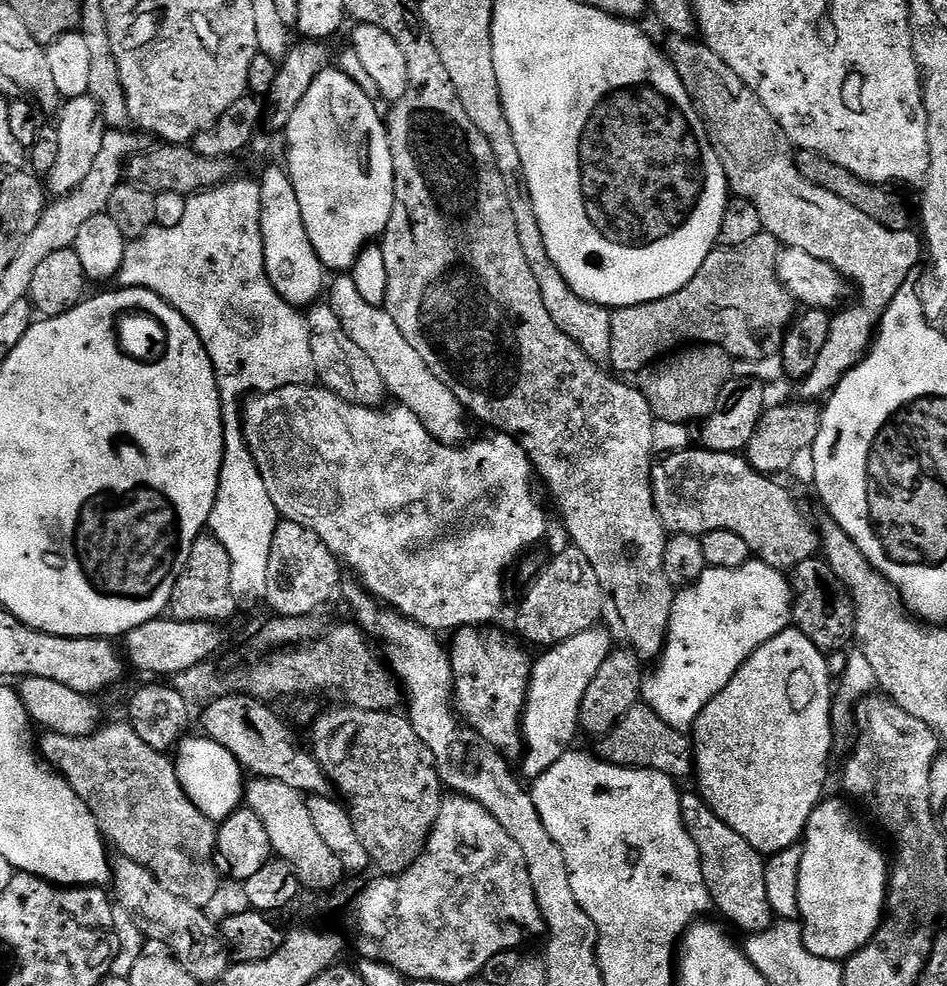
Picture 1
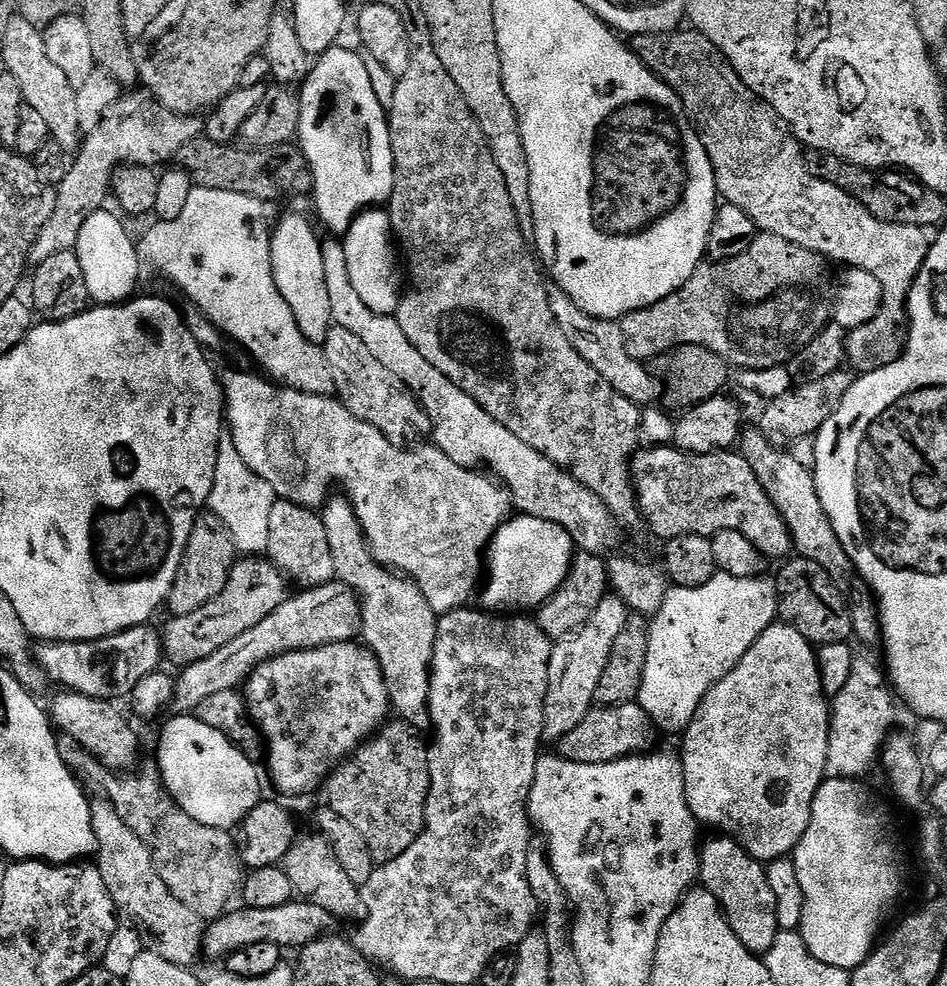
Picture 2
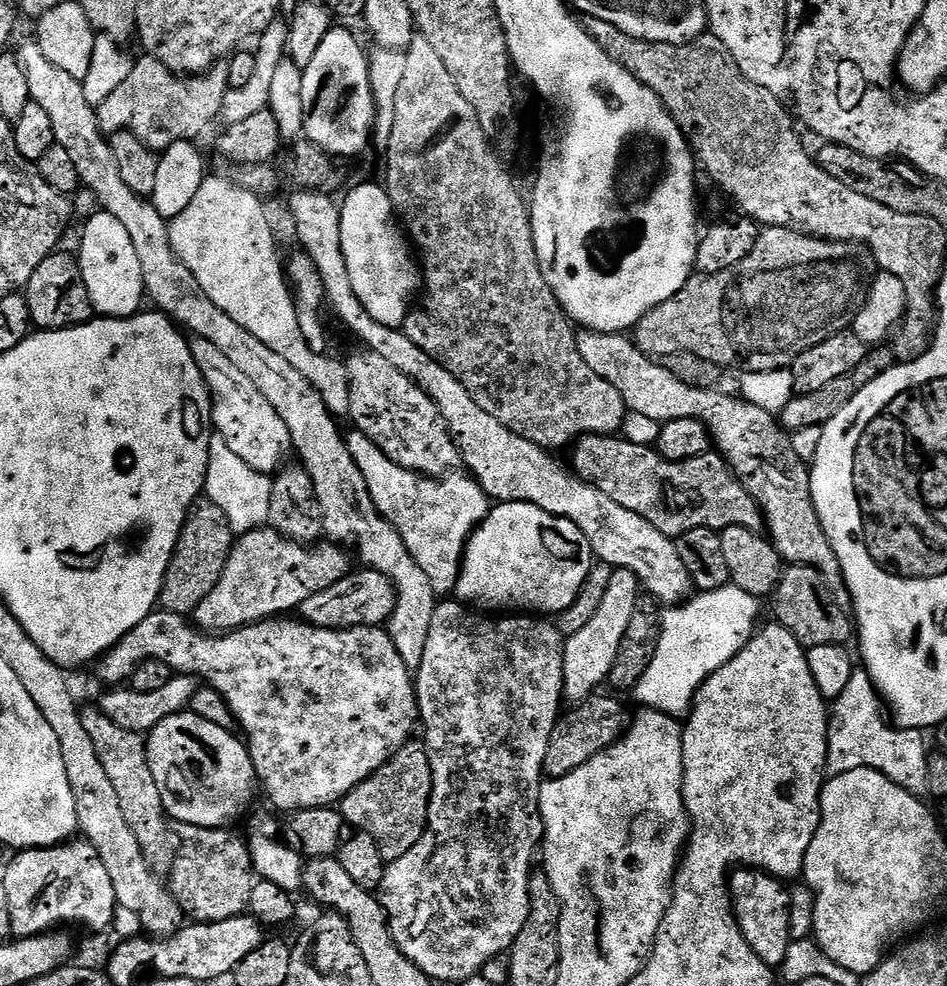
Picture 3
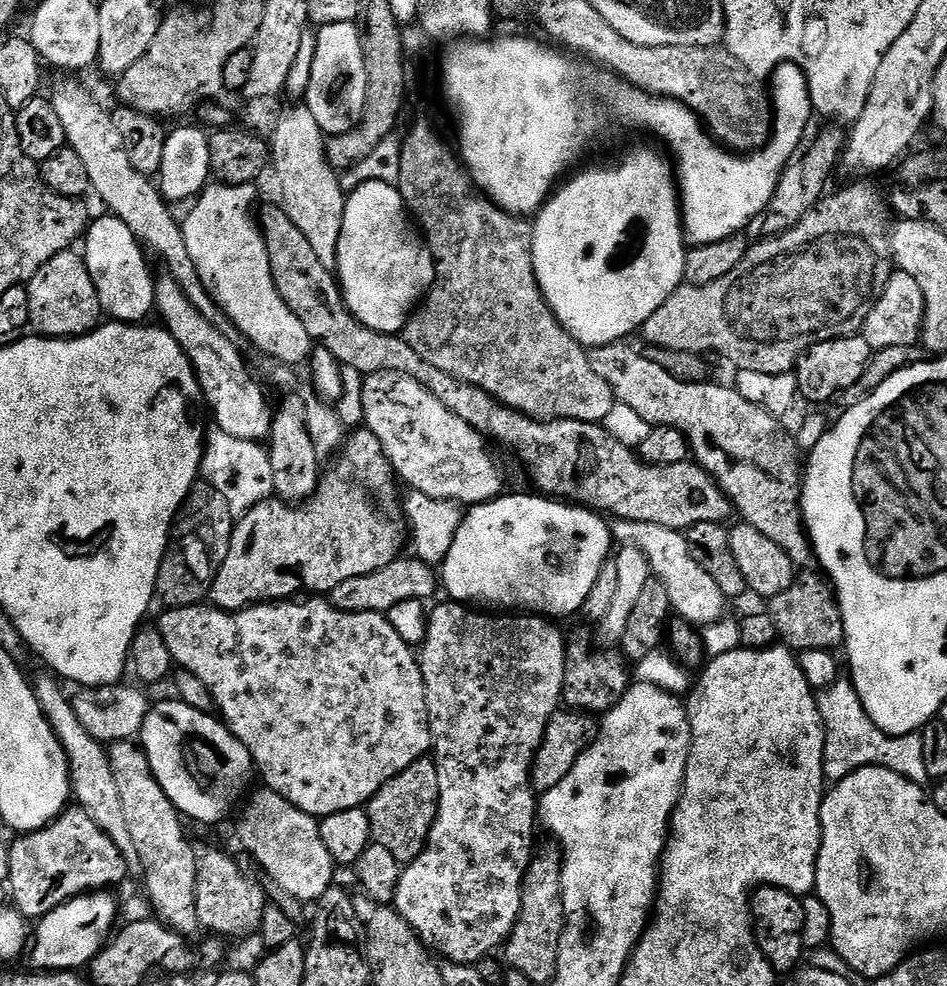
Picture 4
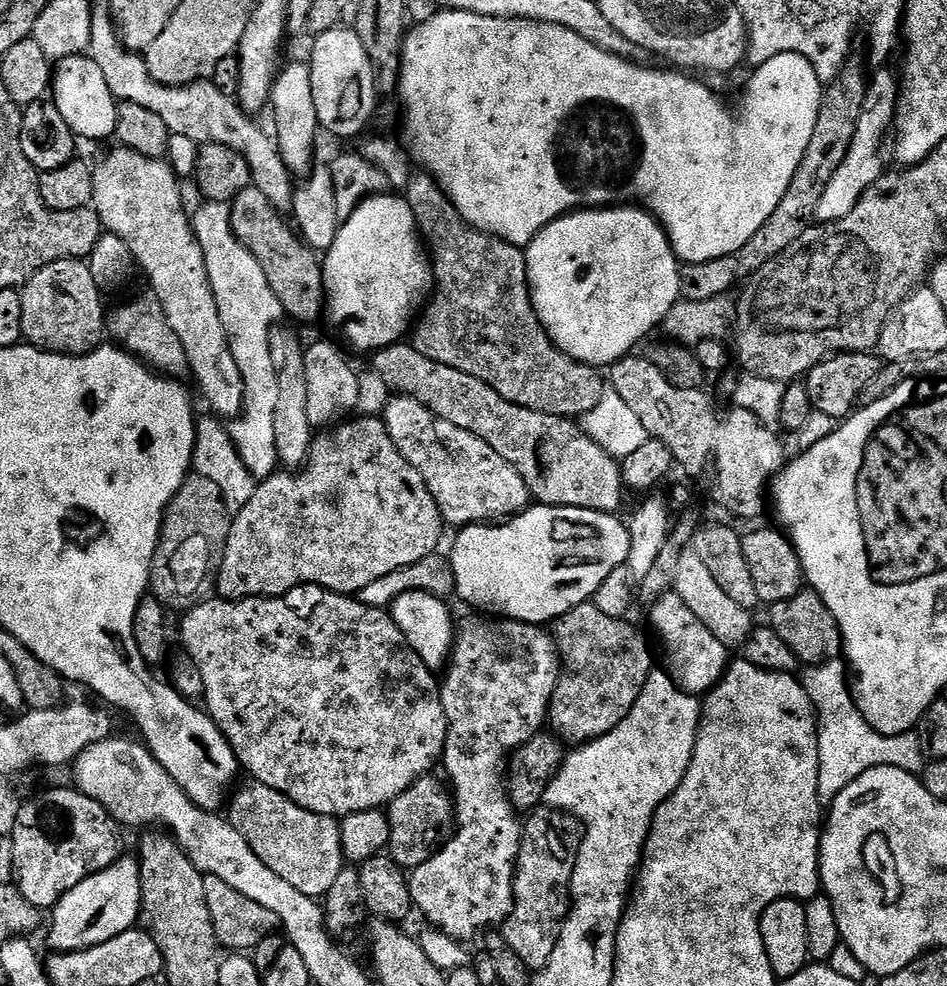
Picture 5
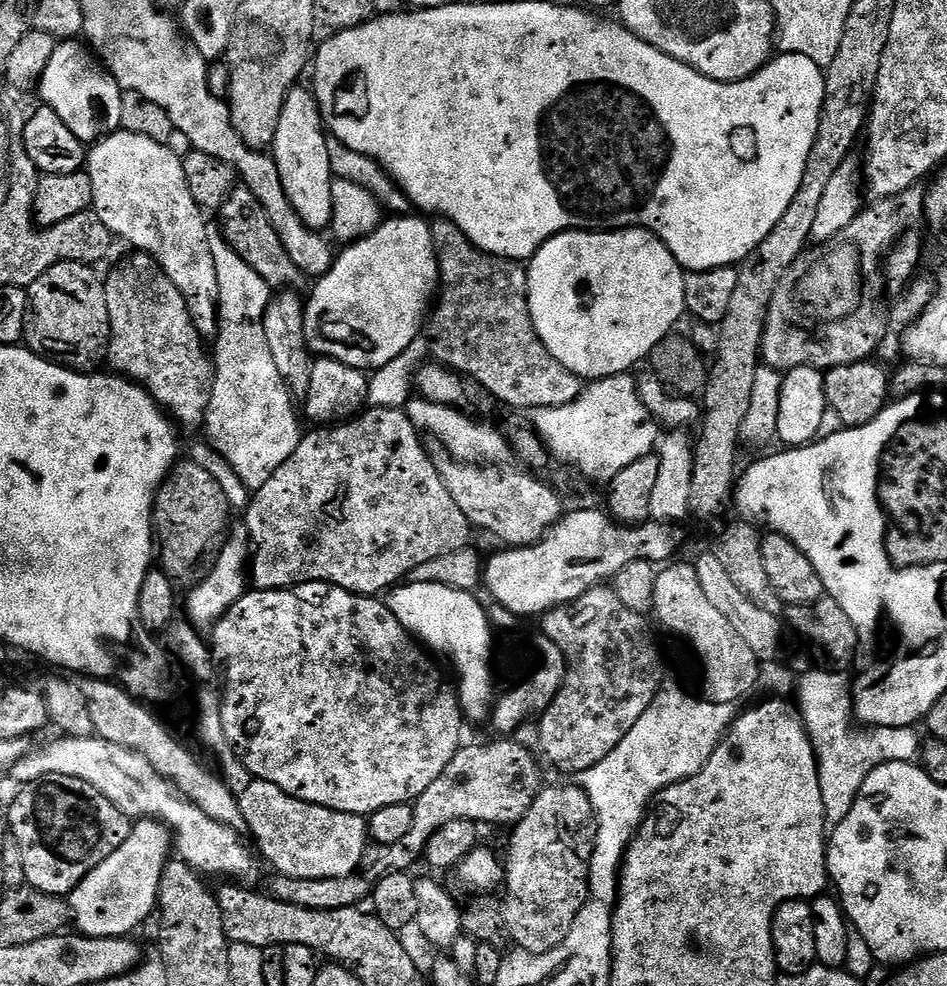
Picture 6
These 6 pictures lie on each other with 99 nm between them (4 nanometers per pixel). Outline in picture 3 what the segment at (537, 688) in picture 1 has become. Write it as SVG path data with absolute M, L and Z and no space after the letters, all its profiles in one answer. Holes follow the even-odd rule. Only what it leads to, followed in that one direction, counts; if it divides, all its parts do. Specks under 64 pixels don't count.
M617 568L610 578L610 586L602 597L602 606L590 618L589 624L578 634L567 637L564 641L564 700L583 702L597 691L601 683L607 681L610 670L614 666L614 658L618 658L618 650L622 646L622 638L626 635L626 626L630 626L630 618L634 618L634 606L642 595L640 579L630 570Z

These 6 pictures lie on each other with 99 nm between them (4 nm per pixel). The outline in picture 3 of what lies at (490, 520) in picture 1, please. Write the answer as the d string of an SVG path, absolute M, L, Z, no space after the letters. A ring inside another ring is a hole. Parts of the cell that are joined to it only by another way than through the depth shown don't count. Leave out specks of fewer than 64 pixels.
M192 336L190 340L194 362L202 370L202 378L212 395L212 422L215 431L226 440L227 446L247 466L262 473L272 474L285 463L288 452L293 451L290 430L278 415L278 410L262 398L262 393L250 383L250 378L242 374L206 338ZM349 431L346 439L350 454L362 470L362 478L366 478L366 486L380 515L392 523L394 530L398 530L414 562L426 570L437 597L451 597L456 591L468 539L490 511L490 497L484 492L483 486L468 474L433 478L406 470L394 463L361 432Z

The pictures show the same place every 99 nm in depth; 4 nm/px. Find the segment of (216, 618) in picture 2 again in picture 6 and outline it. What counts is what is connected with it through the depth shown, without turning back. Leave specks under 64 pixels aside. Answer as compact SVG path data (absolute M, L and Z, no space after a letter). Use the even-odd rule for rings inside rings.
M369 407L335 426L314 431L318 432L312 432L309 436L308 433L301 435L300 444L294 450L294 454L290 454L290 458L286 458L286 462L282 462L282 466L274 470L270 482L251 493L246 507L246 527L250 541L250 580L257 589L293 589L301 584L319 582L333 584L347 592L357 592L359 596L375 597L377 594L387 593L393 586L411 577L412 571L422 566L422 562L430 562L430 558L438 558L438 554L446 554L452 548L461 547L463 540L460 539L464 536L464 528L469 527L469 522L450 498L450 490L446 490L444 479L440 477L440 469L424 450L418 429L407 411L398 408Z

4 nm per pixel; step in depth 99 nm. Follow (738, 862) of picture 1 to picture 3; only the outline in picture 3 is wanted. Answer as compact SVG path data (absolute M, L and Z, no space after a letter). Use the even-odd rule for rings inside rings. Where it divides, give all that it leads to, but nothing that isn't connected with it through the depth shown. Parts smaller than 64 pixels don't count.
M737 868L730 876L730 895L732 910L736 913L736 921L742 930L742 938L762 958L767 968L776 970L786 958L786 950L792 945L790 934L791 891L783 888L777 877L755 868Z

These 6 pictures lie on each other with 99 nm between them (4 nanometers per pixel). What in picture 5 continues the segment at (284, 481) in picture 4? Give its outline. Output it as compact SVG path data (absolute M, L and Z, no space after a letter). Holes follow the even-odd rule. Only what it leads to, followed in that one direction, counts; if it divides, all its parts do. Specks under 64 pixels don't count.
M277 326L270 334L270 358L274 358L274 370L278 378L278 399L274 405L274 446L278 450L278 461L285 469L299 470L308 463L308 452L312 449L314 429L306 412L306 373L303 361L305 345L300 345L297 329Z

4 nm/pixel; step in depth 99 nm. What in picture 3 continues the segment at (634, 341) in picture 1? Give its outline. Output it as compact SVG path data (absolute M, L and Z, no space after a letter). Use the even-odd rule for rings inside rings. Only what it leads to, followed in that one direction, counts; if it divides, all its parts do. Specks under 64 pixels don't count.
M765 227L760 233L754 250L750 250L750 254L746 254L746 258L742 258L742 262L738 262L738 266L730 266L730 270L722 270L722 274L710 274L709 276L694 274L688 279L686 286L682 286L682 290L678 290L678 294L674 298L654 306L654 310L647 312L636 323L634 339L638 347L647 356L653 358L685 352L686 354L698 354L698 358L706 358L706 362L714 362L722 370L736 368L735 370L740 372L761 372L762 370L791 368L793 362L806 350L826 342L826 338L830 338L834 334L851 329L854 318L866 302L868 290L872 286L876 271L876 261L872 259L871 251L862 244L853 244L846 240L819 240L817 236L808 236L804 232L797 232L794 228Z

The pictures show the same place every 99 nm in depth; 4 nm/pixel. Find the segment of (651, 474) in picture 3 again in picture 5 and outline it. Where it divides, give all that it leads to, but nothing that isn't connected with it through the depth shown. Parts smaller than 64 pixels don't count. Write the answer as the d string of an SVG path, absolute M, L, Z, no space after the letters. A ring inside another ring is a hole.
M255 186L242 190L242 194L230 201L230 207L232 233L254 258L258 258L258 266L262 266L262 274L266 274L266 282L270 282L270 290L274 290L274 298L278 298L284 308L285 317L293 316L297 325L312 324L319 316L321 319L326 312L321 257L304 243L293 225L284 221L285 217L272 205L270 198ZM410 342L386 346L375 353L371 360L371 371L380 375L393 393L412 396L438 418L458 426L458 430L470 430L470 434L482 438L482 442L486 442L490 450L502 454L502 458L506 458L506 462L510 462L510 466L514 466L514 470L522 474L533 501L554 508L585 508L613 514L621 511L620 503L626 495L624 479L620 473L621 461L598 446L594 438L587 436L575 419L542 414L538 410L526 410L526 406L506 402L506 398L502 398L498 390L486 386L486 382L470 378L470 374L462 374L462 370L454 370L454 366L442 366L442 362L426 358L426 354L418 354L418 350Z

